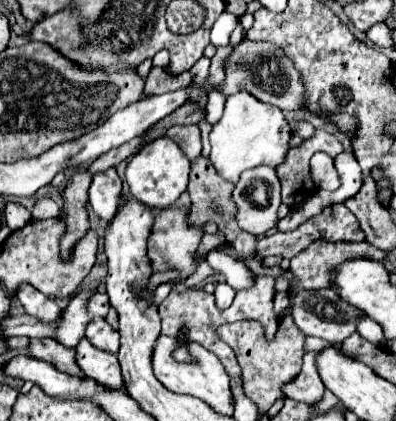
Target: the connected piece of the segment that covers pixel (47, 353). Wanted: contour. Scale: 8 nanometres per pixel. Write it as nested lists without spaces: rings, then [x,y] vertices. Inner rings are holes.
[[[30,339],[30,353],[34,359],[52,363],[62,373],[70,373],[72,377],[84,379],[86,375],[80,373],[80,367],[76,365],[76,351],[60,345],[54,339]]]

